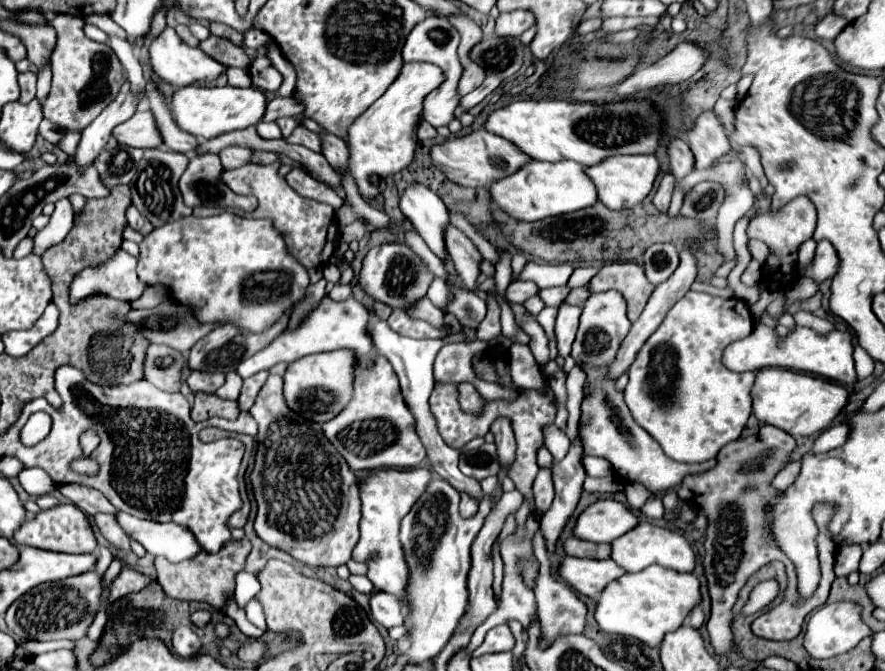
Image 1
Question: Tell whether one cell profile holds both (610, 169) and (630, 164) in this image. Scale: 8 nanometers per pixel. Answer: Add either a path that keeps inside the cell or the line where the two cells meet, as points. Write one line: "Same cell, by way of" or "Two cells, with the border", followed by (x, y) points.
Same cell, by way of (620, 160)

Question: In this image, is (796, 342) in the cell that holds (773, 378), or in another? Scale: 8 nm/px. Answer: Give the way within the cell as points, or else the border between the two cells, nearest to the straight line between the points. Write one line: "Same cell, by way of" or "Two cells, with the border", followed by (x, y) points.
Two cells, with the border (756, 373), (761, 371), (761, 369), (766, 369), (767, 367), (776, 367), (797, 371)

